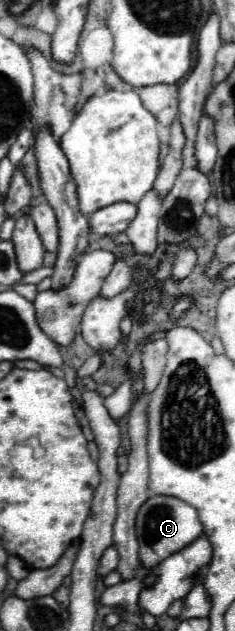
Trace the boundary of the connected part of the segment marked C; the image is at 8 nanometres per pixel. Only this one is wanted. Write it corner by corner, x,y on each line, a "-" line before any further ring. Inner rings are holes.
152,496
148,498
136,516
136,536
140,544
140,562
144,568
152,568
166,560
170,554
192,544
204,532
196,508
174,498
174,496

